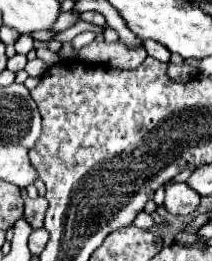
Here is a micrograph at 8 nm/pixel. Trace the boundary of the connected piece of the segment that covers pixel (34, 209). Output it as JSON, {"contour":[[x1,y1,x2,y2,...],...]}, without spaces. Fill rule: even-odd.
{"contour":[[20,188,21,196,24,199,24,218,32,228,40,228,44,224,44,216,48,210,48,200,44,196,30,198,26,188]]}

